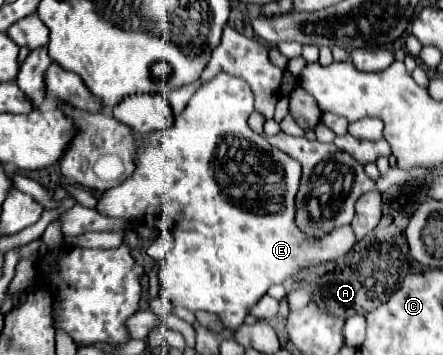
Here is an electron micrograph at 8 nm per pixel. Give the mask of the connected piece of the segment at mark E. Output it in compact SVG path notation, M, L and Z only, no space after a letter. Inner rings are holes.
M217 74L211 82L203 84L195 96L189 100L187 108L175 116L175 124L173 128L165 130L165 132L153 132L153 134L147 134L147 136L141 136L145 140L145 146L139 150L137 154L137 168L135 168L135 174L131 178L127 178L123 184L119 184L117 188L105 192L97 204L97 210L105 216L113 216L113 218L125 218L125 220L139 220L139 222L145 222L145 218L149 218L149 214L163 214L165 218L171 218L175 222L175 228L179 230L179 234L183 236L173 236L173 248L171 252L165 256L165 262L163 266L159 268L159 298L165 300L165 302L171 302L173 306L183 306L191 312L209 312L209 314L215 314L221 322L223 322L223 328L225 330L233 330L237 326L243 324L245 316L249 314L251 306L271 288L271 284L283 284L287 278L307 270L307 268L313 268L313 266L323 266L327 262L333 262L337 258L343 258L357 242L351 226L339 226L335 228L331 234L325 234L323 238L311 238L307 234L303 234L297 226L295 226L295 194L299 190L299 178L301 178L301 166L297 160L293 160L289 154L281 152L281 150L275 150L273 146L269 146L267 138L263 134L257 134L249 128L247 124L247 118L251 116L253 112L253 94L251 94L251 88L247 86L247 82L243 82L241 78L235 78L231 74Z

